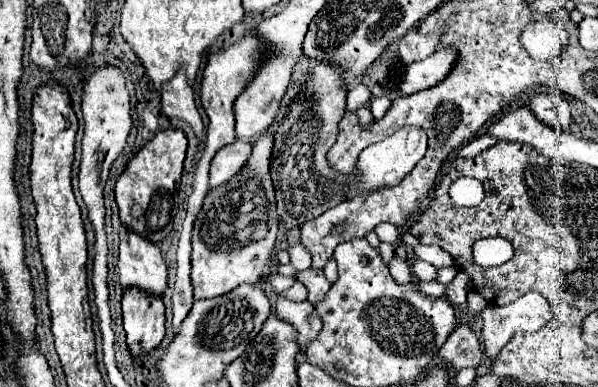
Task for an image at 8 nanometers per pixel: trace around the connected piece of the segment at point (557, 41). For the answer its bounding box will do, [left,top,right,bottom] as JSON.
[522,20,568,60]

